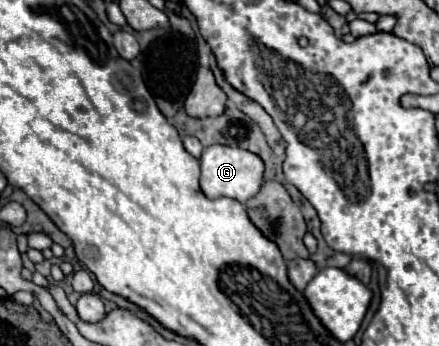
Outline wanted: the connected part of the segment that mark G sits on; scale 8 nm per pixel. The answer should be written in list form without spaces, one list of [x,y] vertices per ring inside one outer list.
[[[210,145],[204,149],[200,157],[202,165],[202,177],[200,177],[200,189],[206,197],[232,197],[240,203],[246,203],[264,183],[264,161],[246,149],[240,147],[228,147],[228,145]]]

